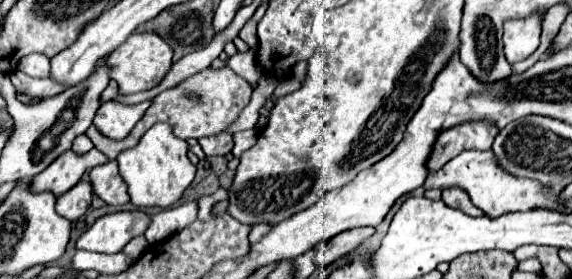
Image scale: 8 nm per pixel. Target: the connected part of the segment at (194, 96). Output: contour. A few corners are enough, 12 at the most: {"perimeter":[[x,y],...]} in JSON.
{"perimeter":[[211,67],[159,93],[125,141],[93,125],[109,159],[135,147],[155,121],[183,140],[221,133],[249,103],[251,85]]}

